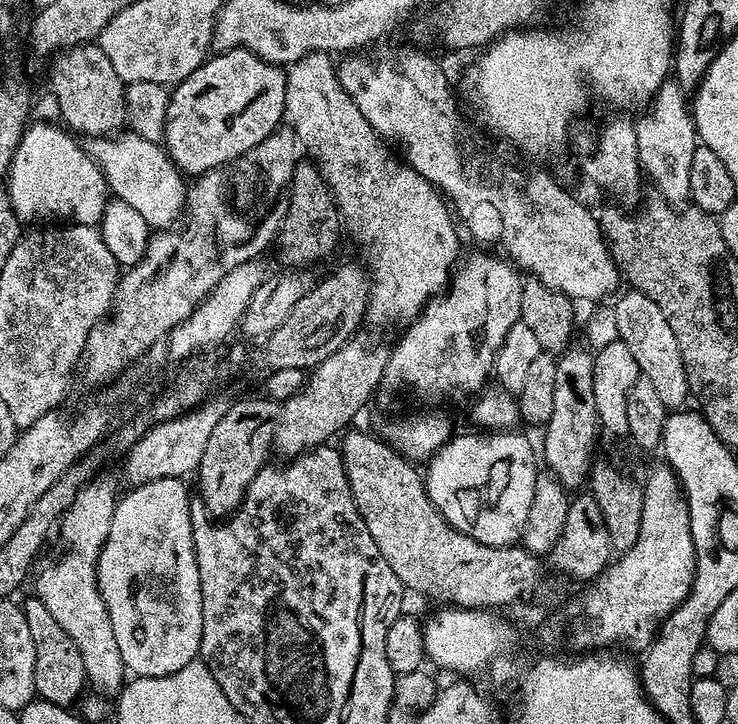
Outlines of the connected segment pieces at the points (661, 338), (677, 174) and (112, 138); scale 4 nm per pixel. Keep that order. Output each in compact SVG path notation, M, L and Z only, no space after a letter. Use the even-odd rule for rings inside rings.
M621 291L614 300L614 319L618 322L620 340L626 342L626 347L634 353L634 362L638 362L640 375L650 378L665 408L683 409L688 396L690 400L690 381L686 378L682 350L678 350L678 338L674 338L674 330L670 330L670 322L666 322L666 314L658 310L657 304L650 302L646 294L627 291Z
M669 78L643 109L640 117L635 117L637 132L637 156L643 175L657 188L659 199L668 201L673 206L684 206L690 200L690 162L698 146L696 121L690 111L690 102L685 89Z
M124 130L119 134L91 137L86 151L102 170L109 193L138 210L138 214L146 218L149 229L171 229L176 224L175 220L182 216L185 211L186 180L159 143L147 141L131 130Z

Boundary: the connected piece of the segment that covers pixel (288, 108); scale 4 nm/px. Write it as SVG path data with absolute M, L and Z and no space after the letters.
M309 51L308 55L287 69L284 115L297 141L304 148L308 147L313 156L311 159L318 165L332 191L332 199L336 202L343 227L360 243L368 259L366 268L370 273L371 288L367 323L403 325L415 320L420 309L425 308L433 296L440 295L448 287L454 263L462 256L460 236L452 225L454 216L445 197L425 176L415 172L407 163L399 164L388 153L389 145L376 135L370 122L366 122L362 110L358 110L350 94L340 85L337 65L334 62L332 64L332 60L329 53Z

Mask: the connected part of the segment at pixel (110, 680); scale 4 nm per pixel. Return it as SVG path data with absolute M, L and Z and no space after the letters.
M100 474L84 485L74 498L74 502L64 512L58 525L58 534L68 540L64 552L53 560L39 565L36 576L35 599L43 602L51 616L74 638L78 654L82 654L82 666L89 685L105 698L119 693L126 683L126 669L118 642L114 639L114 626L110 626L110 614L102 602L102 594L96 585L96 560L100 557L100 547L110 534L114 510L118 503L116 484L110 477Z

